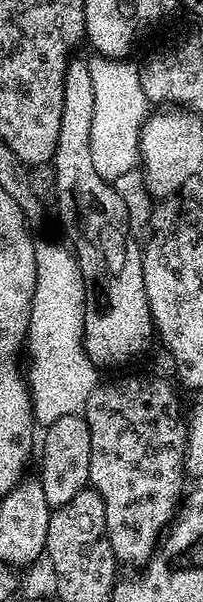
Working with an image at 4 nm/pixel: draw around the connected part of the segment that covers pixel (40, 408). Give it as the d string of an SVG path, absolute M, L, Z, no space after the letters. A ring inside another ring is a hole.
M39 242L36 245L36 286L26 342L26 380L37 426L47 427L64 415L80 413L96 390L98 369L84 354L85 303L84 276L75 252L69 246L67 249L64 245Z

